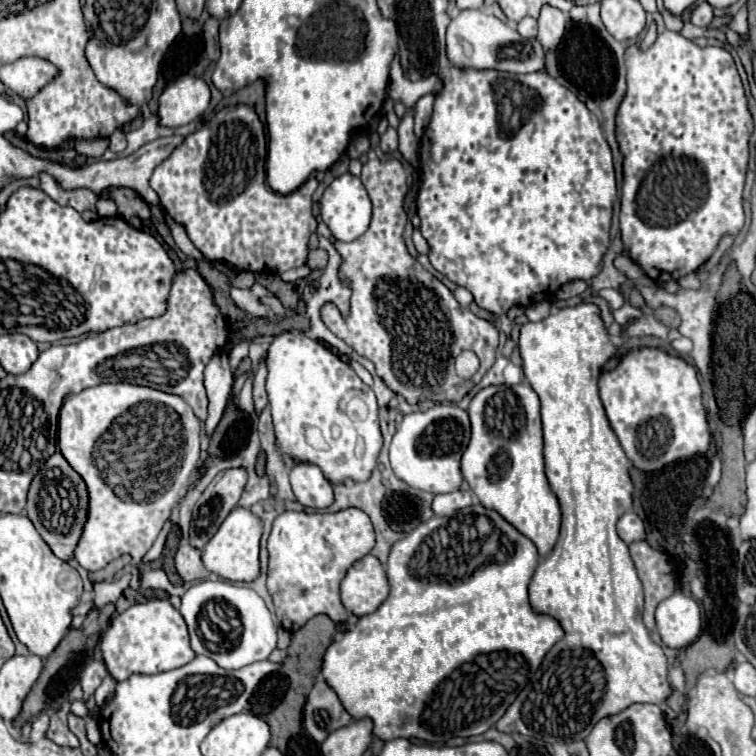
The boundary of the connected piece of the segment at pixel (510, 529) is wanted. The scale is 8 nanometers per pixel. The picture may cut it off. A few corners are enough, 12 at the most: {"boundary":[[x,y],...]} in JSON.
{"boundary":[[481,503],[393,545],[323,677],[383,741],[503,717],[565,635]]}

